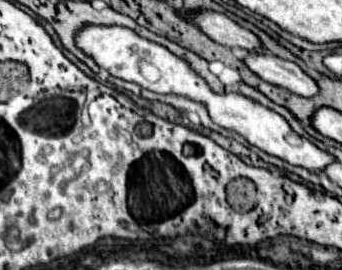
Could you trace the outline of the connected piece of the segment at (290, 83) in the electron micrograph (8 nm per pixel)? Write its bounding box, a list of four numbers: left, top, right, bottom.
[243,51,319,97]

